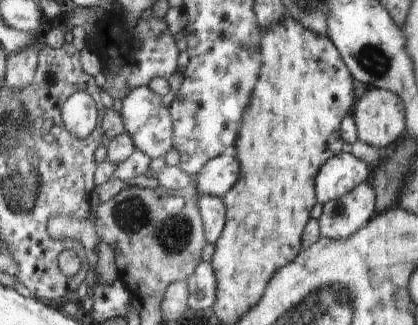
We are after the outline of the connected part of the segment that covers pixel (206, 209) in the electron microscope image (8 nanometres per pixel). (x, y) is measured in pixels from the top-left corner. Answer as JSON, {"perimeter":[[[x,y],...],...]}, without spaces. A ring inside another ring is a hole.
{"perimeter":[[[199,192],[198,206],[201,212],[206,240],[208,243],[215,244],[226,224],[227,208],[223,197],[202,195]]]}

